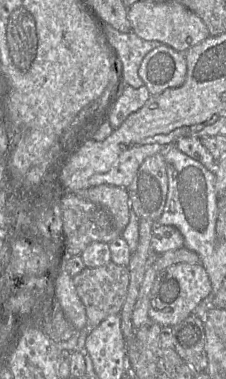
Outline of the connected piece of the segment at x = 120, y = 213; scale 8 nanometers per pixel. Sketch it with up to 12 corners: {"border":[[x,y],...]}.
{"border":[[102,184],[76,193],[110,215],[121,233],[129,223],[125,187]]}

